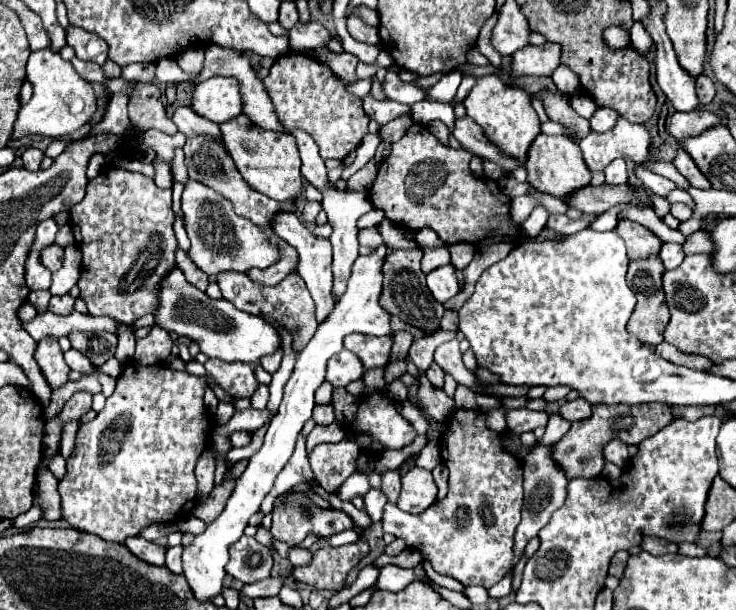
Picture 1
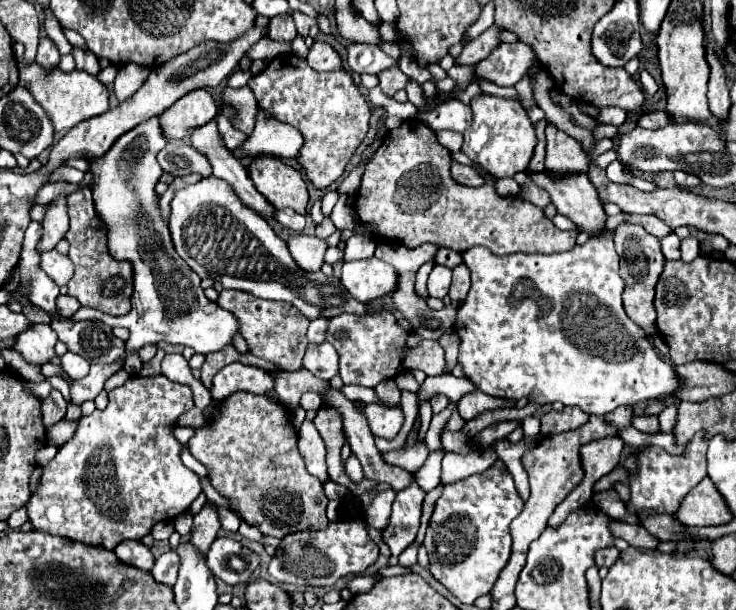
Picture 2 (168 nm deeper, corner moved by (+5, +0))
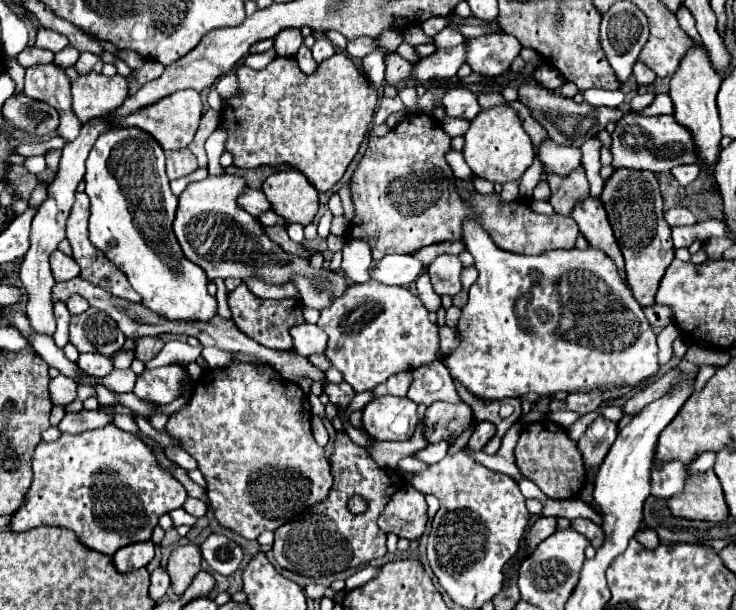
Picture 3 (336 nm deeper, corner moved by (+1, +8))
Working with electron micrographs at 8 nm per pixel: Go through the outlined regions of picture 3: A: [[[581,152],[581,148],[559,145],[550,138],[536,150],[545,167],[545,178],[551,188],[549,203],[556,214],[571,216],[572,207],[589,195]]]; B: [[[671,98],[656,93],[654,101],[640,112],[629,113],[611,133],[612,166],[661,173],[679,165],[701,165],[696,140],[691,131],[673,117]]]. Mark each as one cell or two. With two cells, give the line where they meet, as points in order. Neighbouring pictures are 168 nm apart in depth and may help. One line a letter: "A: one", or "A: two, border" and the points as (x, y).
A: two, border (580, 163), (565, 175), (559, 175), (553, 171), (546, 173)
B: two, border (637, 114), (644, 116), (672, 114)

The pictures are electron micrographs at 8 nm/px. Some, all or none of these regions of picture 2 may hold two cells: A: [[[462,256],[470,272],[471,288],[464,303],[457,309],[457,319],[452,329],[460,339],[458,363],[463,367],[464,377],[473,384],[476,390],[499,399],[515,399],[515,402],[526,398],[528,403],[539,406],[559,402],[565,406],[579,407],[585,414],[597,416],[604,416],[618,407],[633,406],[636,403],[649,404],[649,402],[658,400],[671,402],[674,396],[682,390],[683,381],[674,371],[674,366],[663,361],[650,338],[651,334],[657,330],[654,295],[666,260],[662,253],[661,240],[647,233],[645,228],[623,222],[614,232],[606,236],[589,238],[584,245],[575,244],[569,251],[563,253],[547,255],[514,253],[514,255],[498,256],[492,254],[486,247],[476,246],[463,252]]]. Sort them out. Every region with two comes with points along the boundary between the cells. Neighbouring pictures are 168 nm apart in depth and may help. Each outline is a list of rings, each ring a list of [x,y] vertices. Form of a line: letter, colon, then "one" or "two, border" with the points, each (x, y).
A: two, border (611, 233), (614, 249), (619, 255), (619, 273), (623, 281), (623, 308), (649, 336)

